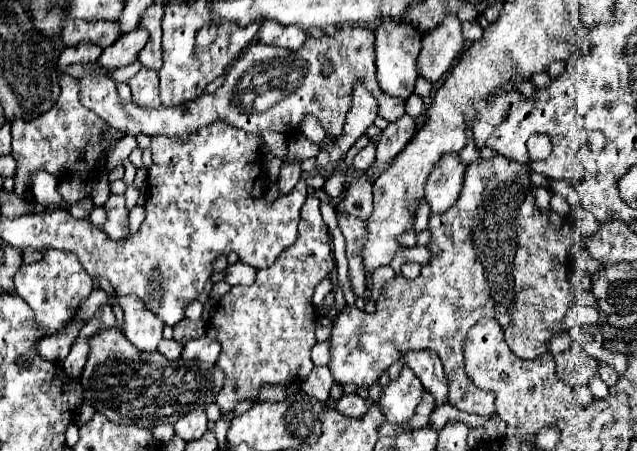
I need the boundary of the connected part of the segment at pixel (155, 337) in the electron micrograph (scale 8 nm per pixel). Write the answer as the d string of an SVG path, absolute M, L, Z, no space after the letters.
M117 296L117 302L125 312L123 332L131 344L139 350L155 352L163 338L163 320L159 320L159 316L155 316L155 312L151 312L141 300L135 300L135 296Z

